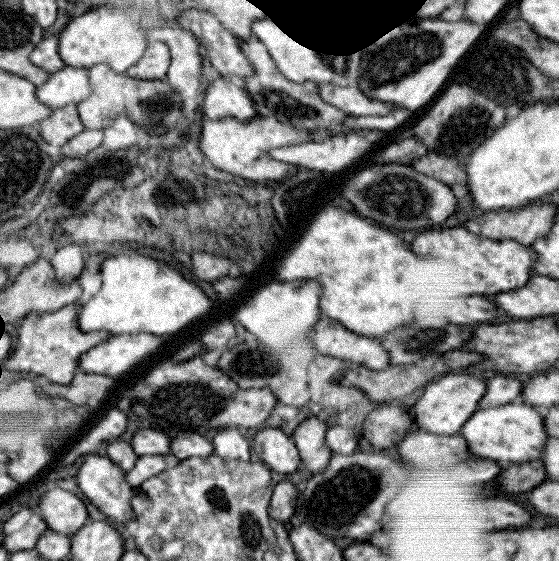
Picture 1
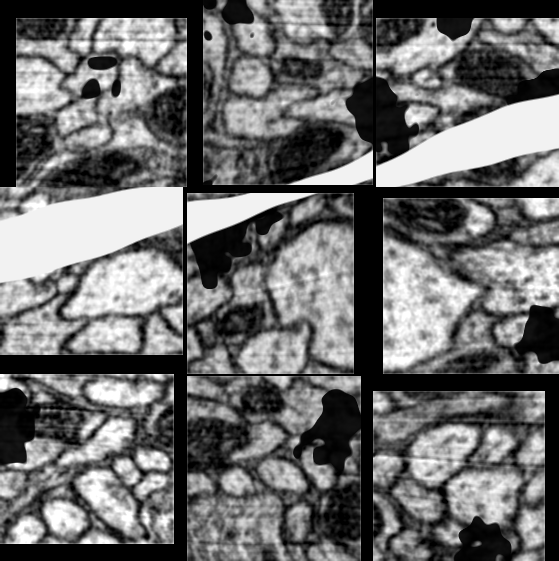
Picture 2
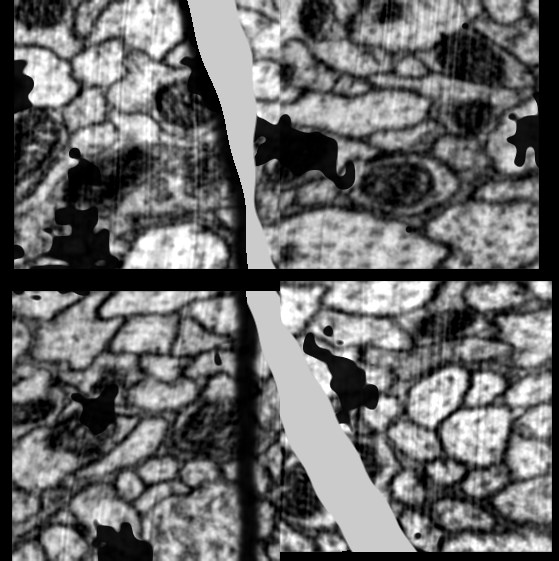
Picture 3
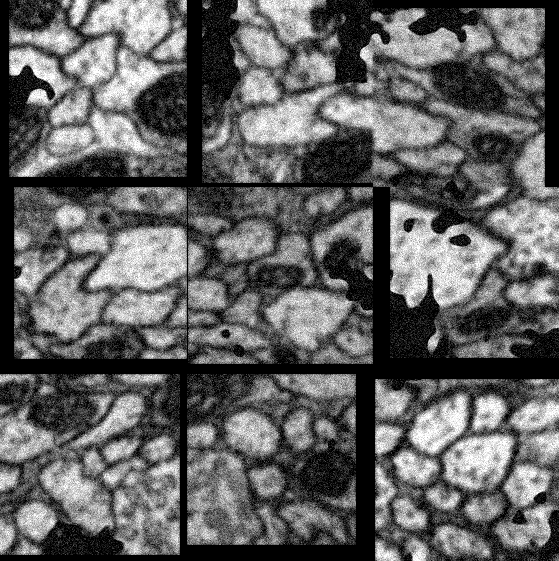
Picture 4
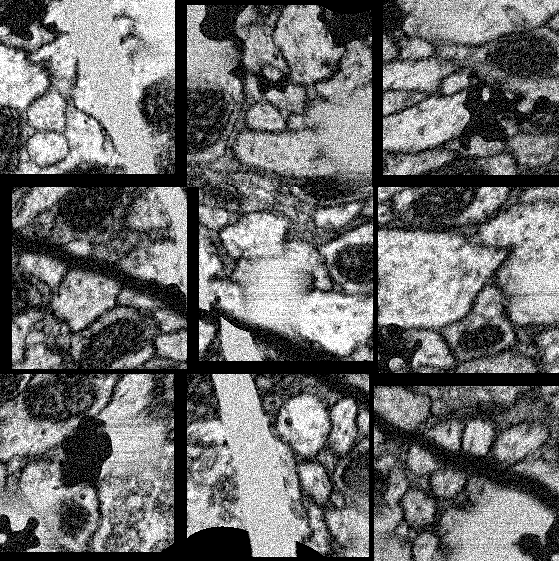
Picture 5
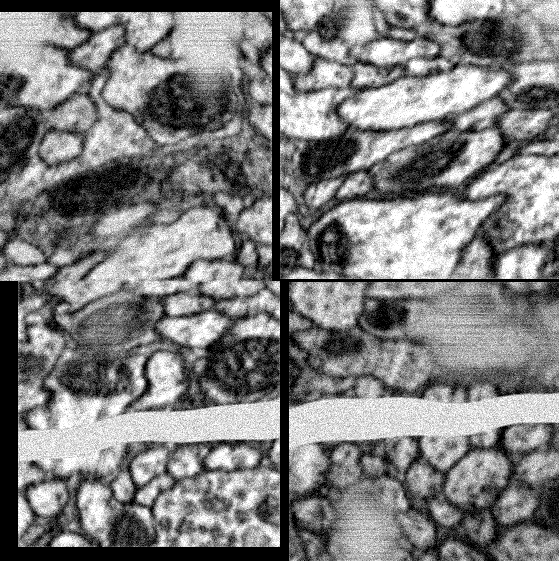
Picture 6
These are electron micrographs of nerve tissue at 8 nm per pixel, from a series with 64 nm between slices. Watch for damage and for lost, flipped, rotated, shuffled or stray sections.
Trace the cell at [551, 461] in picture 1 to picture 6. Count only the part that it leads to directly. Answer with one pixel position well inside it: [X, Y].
[517, 504]

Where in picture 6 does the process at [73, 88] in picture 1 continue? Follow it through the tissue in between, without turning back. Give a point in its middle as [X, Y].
[100, 46]

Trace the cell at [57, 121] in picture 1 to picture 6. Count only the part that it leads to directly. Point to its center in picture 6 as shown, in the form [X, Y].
[77, 113]

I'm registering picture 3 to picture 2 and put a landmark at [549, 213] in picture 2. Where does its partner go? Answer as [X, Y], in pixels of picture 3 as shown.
[509, 174]

